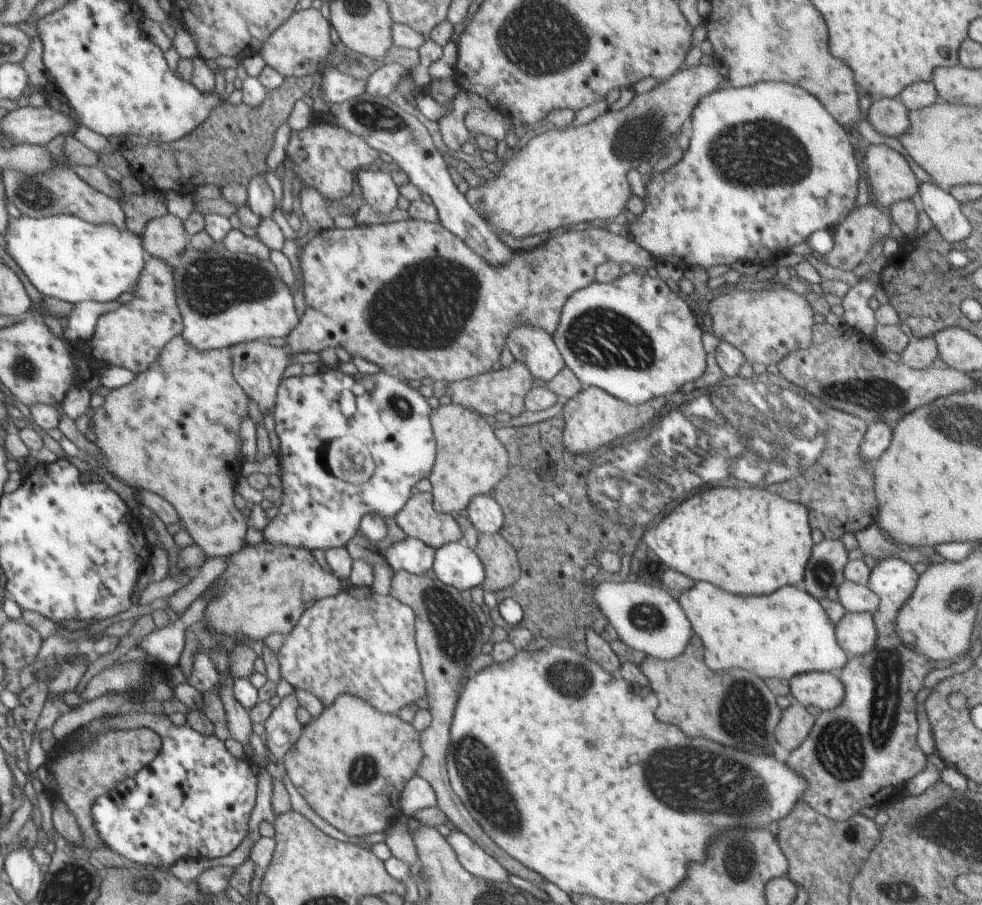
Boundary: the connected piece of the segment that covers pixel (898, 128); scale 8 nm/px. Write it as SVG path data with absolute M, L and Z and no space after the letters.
M878 97L873 99L867 120L881 134L898 138L909 130L908 112L898 97Z

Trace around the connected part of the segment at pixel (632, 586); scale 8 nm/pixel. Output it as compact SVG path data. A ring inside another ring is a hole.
M630 579L620 583L600 582L592 590L590 600L606 615L614 635L625 646L660 660L672 660L686 650L693 629L682 606L666 590Z

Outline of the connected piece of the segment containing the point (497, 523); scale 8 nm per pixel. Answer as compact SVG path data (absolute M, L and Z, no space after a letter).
M489 495L472 498L465 514L479 534L494 535L503 527L505 515L499 503Z

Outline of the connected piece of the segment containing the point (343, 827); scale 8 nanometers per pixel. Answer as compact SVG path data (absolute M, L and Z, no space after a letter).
M346 694L304 726L300 739L284 752L282 762L290 782L308 806L349 838L356 838L384 832L399 818L399 795L408 780L417 775L422 758L419 733L411 724L403 722L397 714L378 713L365 701Z

